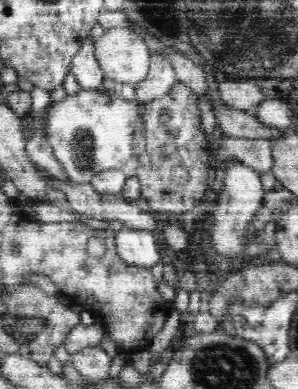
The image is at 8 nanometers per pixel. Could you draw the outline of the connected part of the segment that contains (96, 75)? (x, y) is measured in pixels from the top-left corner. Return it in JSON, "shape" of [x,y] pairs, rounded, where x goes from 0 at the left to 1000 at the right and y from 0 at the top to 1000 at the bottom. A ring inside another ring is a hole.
{"shape":[[[299,93],[275,103],[268,129],[248,147],[238,185],[248,188],[272,231],[336,231],[342,226],[349,185],[322,157],[315,111],[309,111],[309,100],[299,100]]]}

